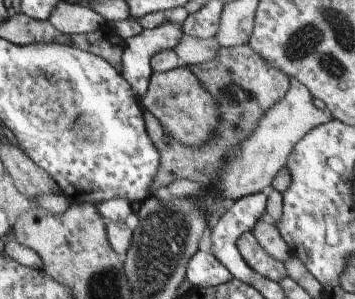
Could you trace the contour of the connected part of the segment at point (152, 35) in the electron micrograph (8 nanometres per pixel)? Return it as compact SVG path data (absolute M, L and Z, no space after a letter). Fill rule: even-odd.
M165 21L159 27L143 29L139 35L124 39L122 74L140 104L147 93L153 72L149 59L161 51L174 50L183 34L184 28Z

